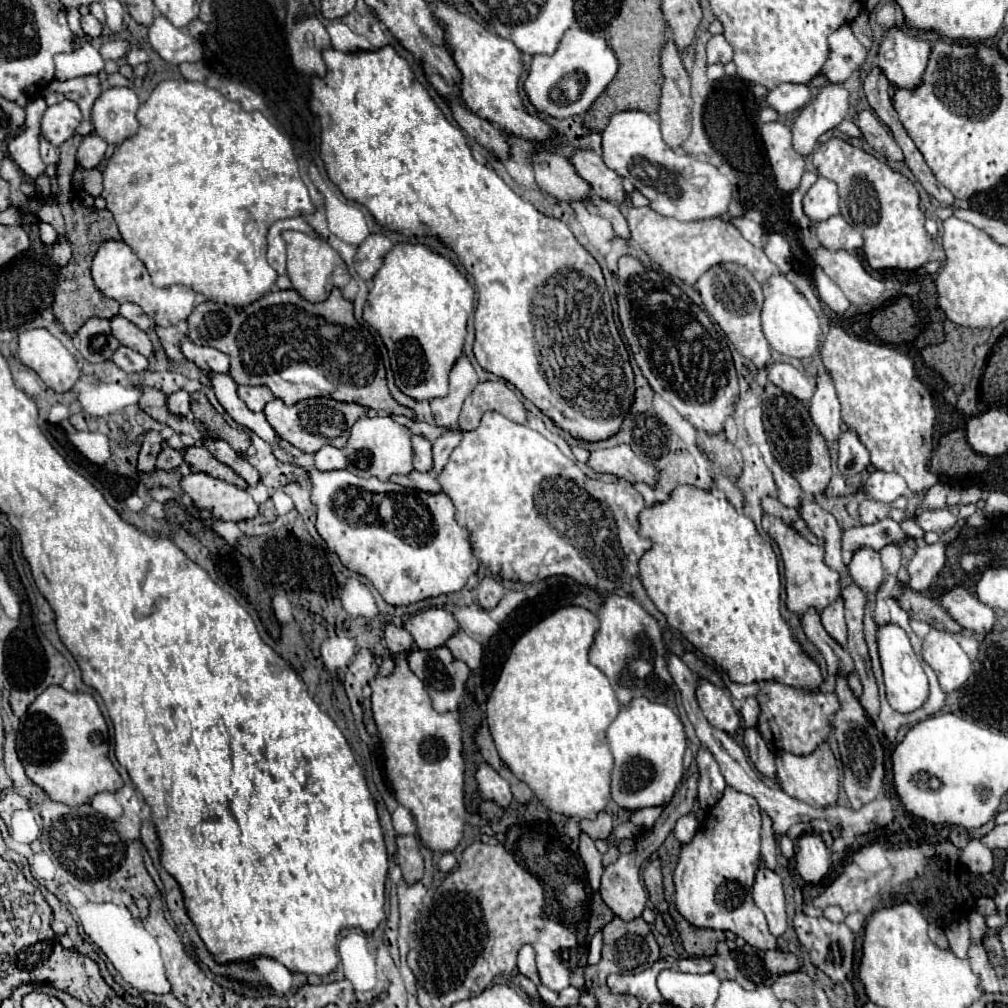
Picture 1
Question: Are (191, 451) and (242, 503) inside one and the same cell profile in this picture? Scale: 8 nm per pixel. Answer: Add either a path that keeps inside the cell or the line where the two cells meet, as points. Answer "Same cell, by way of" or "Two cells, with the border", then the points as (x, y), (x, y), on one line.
Two cells, with the border (192, 472), (210, 473), (210, 476), (215, 476), (230, 484), (238, 485), (238, 488), (248, 489)

